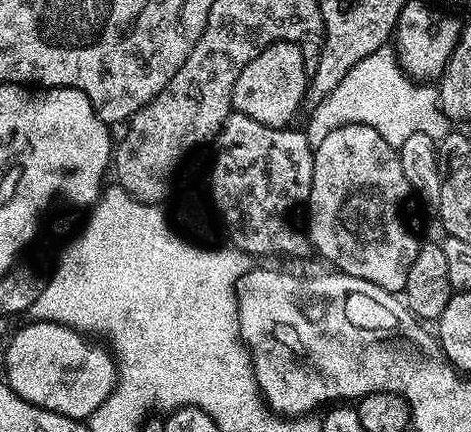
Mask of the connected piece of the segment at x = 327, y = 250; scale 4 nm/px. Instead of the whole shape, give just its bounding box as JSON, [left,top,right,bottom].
[305,124,421,295]

